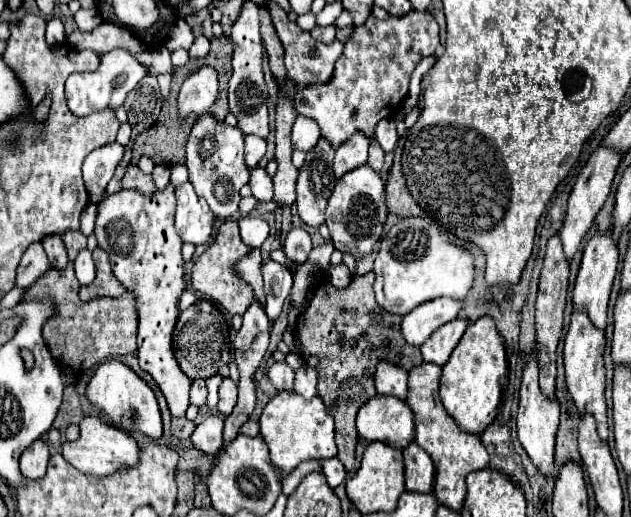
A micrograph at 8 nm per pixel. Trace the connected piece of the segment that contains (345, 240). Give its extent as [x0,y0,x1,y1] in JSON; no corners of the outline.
[326,165,388,257]

